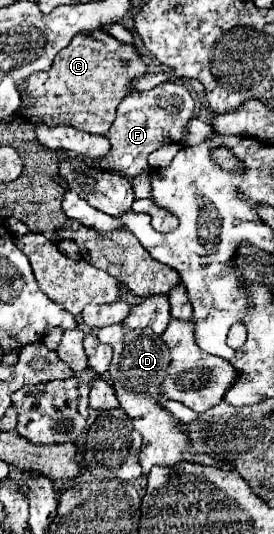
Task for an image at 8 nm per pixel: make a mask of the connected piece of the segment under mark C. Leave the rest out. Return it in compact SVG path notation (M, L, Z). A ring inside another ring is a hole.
M102 29L76 35L72 43L56 55L48 71L40 71L28 79L26 91L34 99L34 105L28 107L28 119L48 125L70 123L82 131L104 135L116 117L118 103L132 93L132 81L146 73L148 65L134 45L122 43Z

